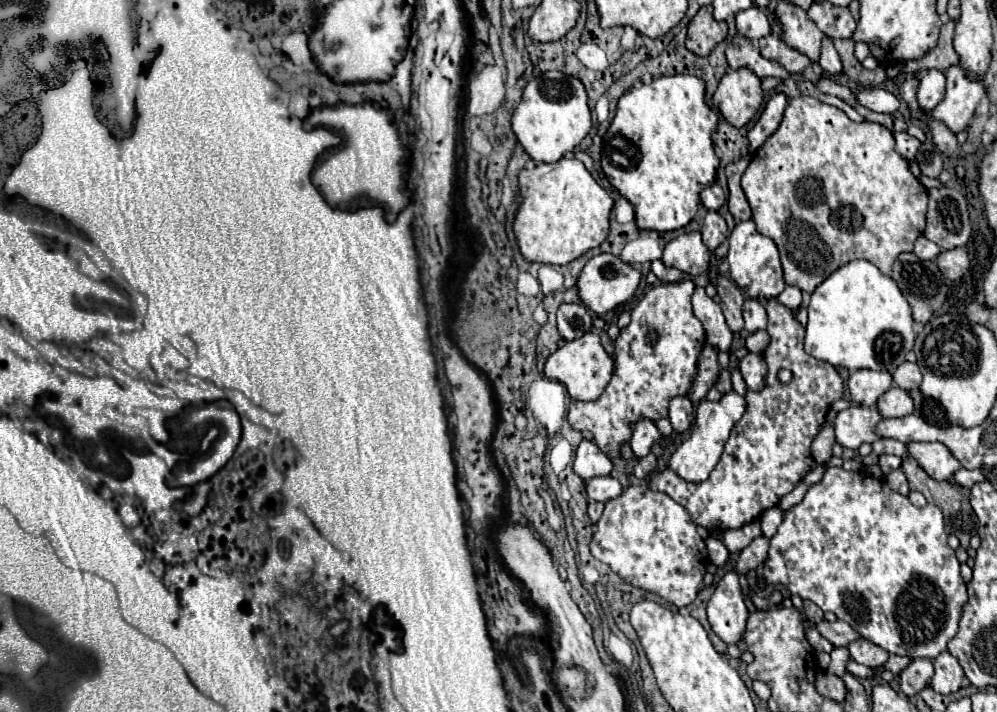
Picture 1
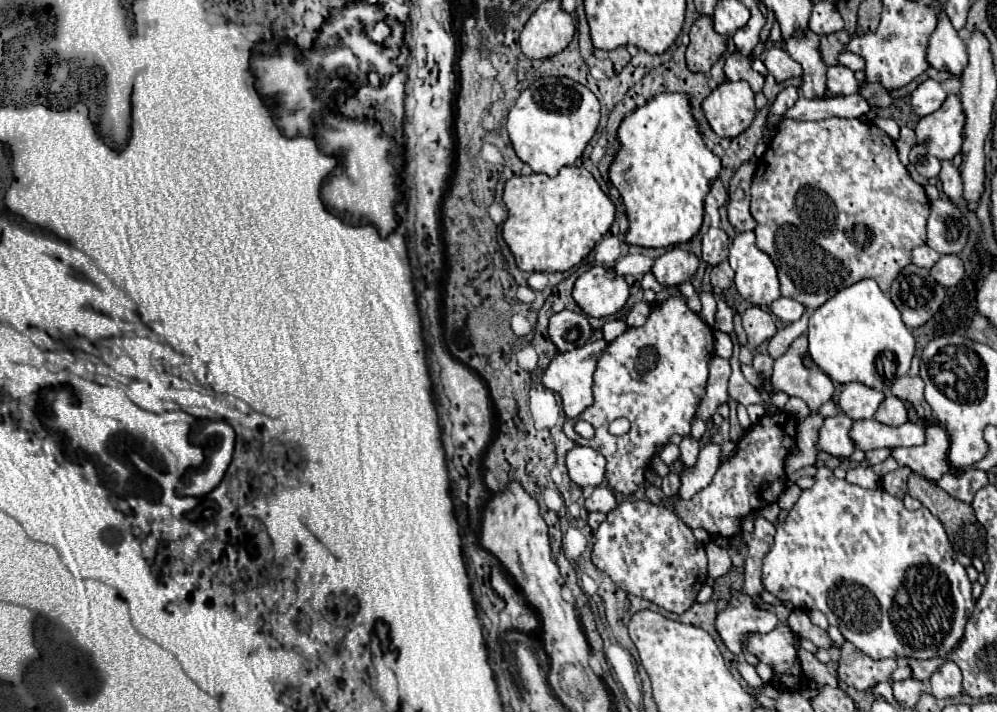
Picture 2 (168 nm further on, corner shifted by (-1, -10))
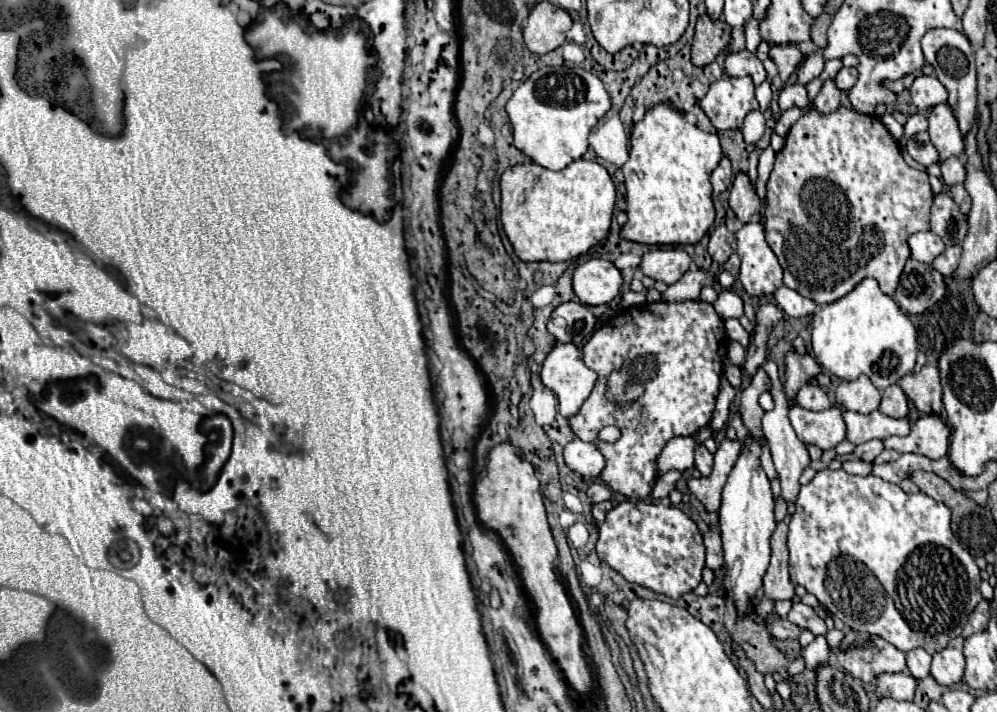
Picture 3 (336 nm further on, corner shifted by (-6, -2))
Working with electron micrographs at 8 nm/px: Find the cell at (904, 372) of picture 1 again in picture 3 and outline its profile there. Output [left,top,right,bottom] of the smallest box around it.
[898,365,942,415]

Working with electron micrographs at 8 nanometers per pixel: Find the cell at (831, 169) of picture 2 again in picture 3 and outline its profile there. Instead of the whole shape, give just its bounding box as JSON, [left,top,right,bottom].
[766,107,932,305]

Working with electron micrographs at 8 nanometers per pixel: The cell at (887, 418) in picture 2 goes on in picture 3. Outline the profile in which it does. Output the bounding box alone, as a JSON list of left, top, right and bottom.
[880,385,908,419]

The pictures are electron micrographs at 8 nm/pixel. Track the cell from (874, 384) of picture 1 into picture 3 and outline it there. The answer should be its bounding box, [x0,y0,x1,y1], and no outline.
[836,375,882,415]

